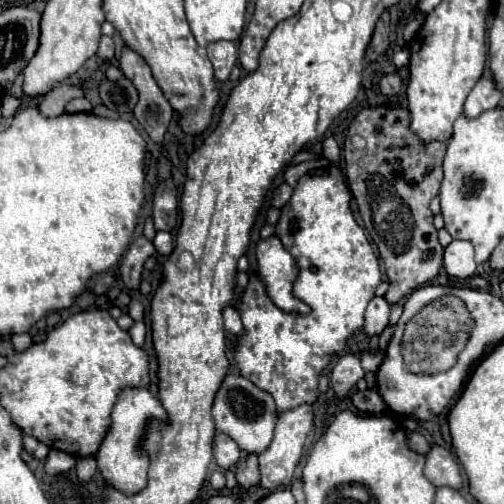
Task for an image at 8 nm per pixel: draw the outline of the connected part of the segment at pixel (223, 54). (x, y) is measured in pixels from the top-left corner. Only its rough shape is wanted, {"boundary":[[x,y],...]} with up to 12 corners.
{"boundary":[[233,42],[207,46],[217,80],[227,80],[237,62]]}

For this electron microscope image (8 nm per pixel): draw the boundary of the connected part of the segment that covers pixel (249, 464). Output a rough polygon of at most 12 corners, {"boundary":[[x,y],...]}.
{"boundary":[[257,456],[237,464],[241,488],[259,482]]}

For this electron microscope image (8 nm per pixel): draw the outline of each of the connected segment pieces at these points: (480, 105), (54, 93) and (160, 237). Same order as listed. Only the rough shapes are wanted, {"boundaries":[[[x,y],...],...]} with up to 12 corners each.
{"boundaries":[[[481,78],[465,100],[465,116],[497,108],[501,90]],[[57,86],[41,98],[45,118],[63,114],[69,100],[83,96],[77,86]],[[155,234],[153,246],[169,256],[173,248],[171,234]]]}

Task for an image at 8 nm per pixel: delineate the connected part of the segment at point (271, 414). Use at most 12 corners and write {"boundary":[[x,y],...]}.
{"boundary":[[227,374],[213,402],[217,428],[243,452],[269,448],[275,400]]}

